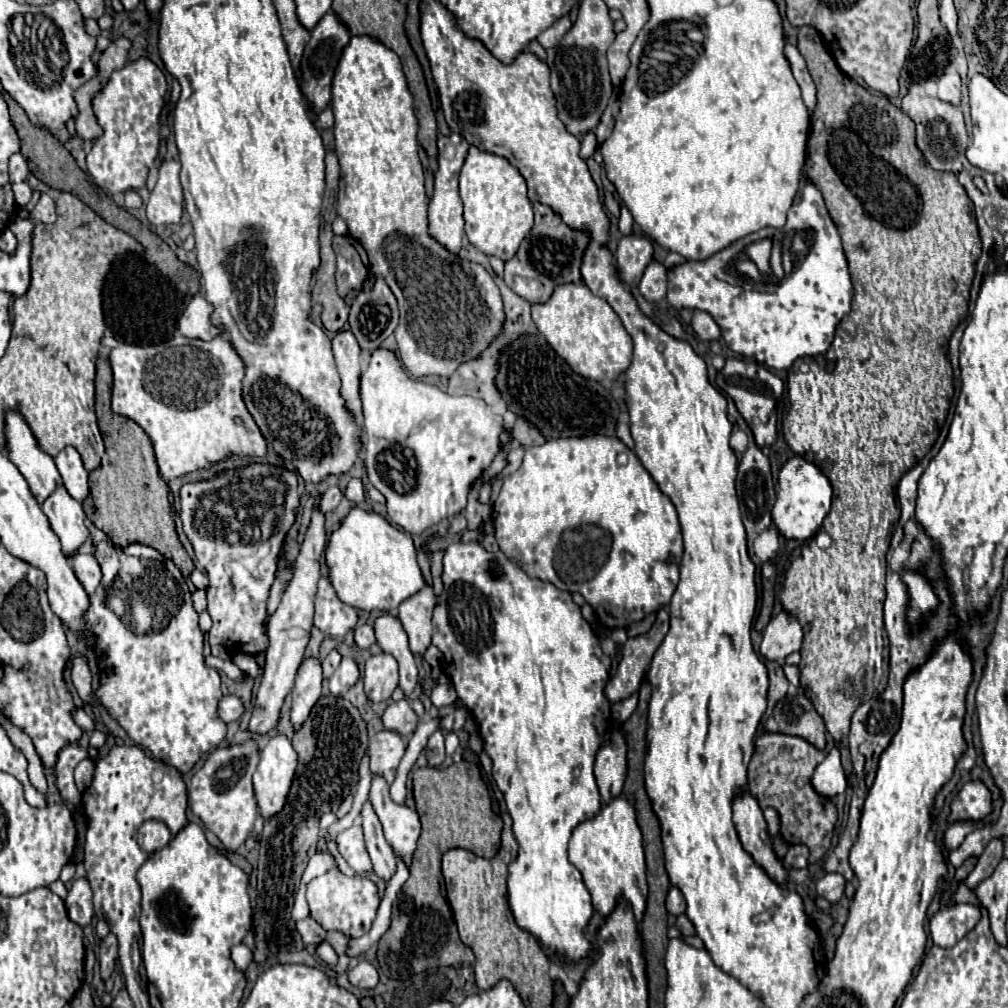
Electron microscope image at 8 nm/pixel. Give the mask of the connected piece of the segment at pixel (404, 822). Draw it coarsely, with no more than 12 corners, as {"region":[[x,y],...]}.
{"region":[[372,774],[370,804],[384,836],[410,864],[420,820],[392,802],[384,776]]}

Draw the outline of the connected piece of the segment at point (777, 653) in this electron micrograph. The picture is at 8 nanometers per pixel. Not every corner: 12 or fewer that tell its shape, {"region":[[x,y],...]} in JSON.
{"region":[[788,612],[764,630],[760,652],[784,658],[802,646],[802,626]]}

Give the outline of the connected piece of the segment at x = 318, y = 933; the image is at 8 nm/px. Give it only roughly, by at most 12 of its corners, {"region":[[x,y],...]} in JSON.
{"region":[[312,916],[296,924],[304,944],[320,942],[326,930]]}

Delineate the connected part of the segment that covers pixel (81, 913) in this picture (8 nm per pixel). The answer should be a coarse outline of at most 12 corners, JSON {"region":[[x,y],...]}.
{"region":[[86,878],[74,880],[64,902],[70,918],[92,922],[92,890]]}

